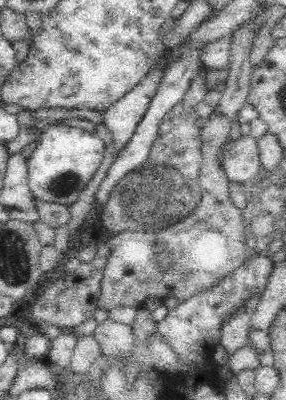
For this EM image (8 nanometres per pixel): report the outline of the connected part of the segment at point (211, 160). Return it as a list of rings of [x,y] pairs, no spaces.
[[[216,108],[213,114],[207,118],[207,123],[202,127],[200,135],[202,146],[202,165],[199,184],[201,187],[201,200],[197,208],[193,209],[191,216],[186,216],[175,224],[163,227],[160,231],[132,231],[126,230],[114,234],[107,240],[109,245],[109,258],[103,270],[99,307],[105,310],[113,310],[118,306],[130,306],[138,309],[149,296],[157,296],[161,299],[175,297],[183,302],[190,296],[209,291],[223,280],[230,272],[246,262],[245,252],[248,251],[244,239],[244,222],[240,210],[233,204],[229,194],[229,179],[223,167],[219,165],[219,156],[222,147],[228,144],[230,137],[231,120],[225,118]]]

